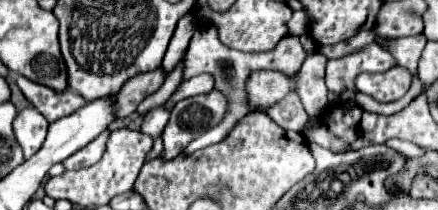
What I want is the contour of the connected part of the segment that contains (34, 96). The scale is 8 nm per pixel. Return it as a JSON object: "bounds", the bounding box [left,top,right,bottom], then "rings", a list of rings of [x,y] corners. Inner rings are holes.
{"bounds":[16,76,86,122],"rings":[[[18,76],[16,84],[18,84],[18,88],[22,90],[22,94],[26,96],[26,100],[28,100],[48,122],[54,122],[54,120],[58,120],[58,118],[64,118],[64,116],[72,114],[74,110],[78,110],[78,108],[84,106],[84,102],[86,102],[82,96],[78,96],[78,94],[72,92],[72,90],[66,90],[64,94],[60,94],[60,92],[50,90],[48,86],[30,82],[28,78],[22,78],[22,76]]]}

